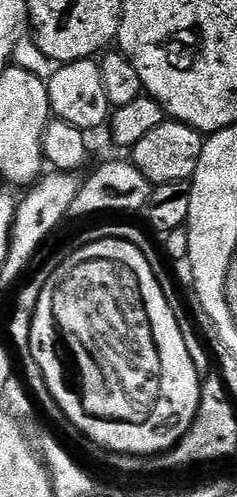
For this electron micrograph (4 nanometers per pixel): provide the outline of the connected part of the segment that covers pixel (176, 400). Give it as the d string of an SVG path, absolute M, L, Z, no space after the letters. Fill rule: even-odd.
M103 236L99 242L90 242L79 250L74 250L51 274L45 275L46 283L40 292L40 300L36 304L36 312L32 320L32 336L30 351L40 368L42 378L46 381L46 390L56 400L62 410L62 417L71 422L82 434L87 434L92 441L111 455L128 454L131 456L161 456L167 450L173 450L184 435L190 431L200 408L203 379L198 378L198 366L190 355L190 346L182 335L182 326L166 299L167 291L158 283L148 260L140 253L136 244L128 244L123 238Z

